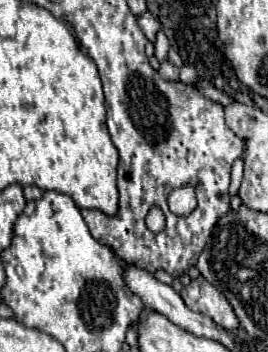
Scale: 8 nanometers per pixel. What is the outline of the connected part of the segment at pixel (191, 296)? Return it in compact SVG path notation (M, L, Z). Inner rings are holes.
M204 278L194 280L190 286L186 286L182 290L180 296L190 310L210 316L222 328L232 332L240 326L240 322L238 322L238 318L230 306L230 302L226 300L226 296L220 290L216 290L214 286L210 286Z

